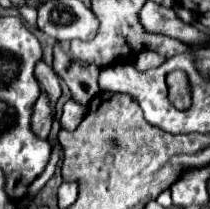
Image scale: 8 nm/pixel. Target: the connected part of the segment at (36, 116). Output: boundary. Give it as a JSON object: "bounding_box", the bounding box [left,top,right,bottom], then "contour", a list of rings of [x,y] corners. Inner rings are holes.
{"bounding_box":[30,95,52,139],"contour":[[[42,95],[36,103],[34,103],[34,113],[32,113],[32,119],[30,119],[30,125],[32,125],[32,133],[36,137],[42,137],[42,139],[48,139],[50,135],[50,127],[52,127],[52,109],[48,107],[48,99],[46,95]]]}

